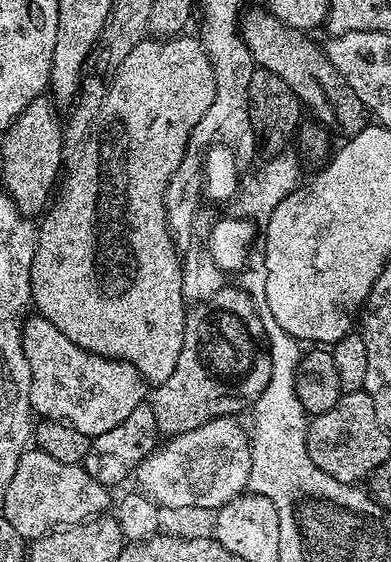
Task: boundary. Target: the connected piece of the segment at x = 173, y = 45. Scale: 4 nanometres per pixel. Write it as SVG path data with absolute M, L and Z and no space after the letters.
M179 35L165 39L141 41L136 43L136 47L132 47L131 53L124 58L124 63L120 63L116 75L110 81L110 88L106 91L106 98L98 112L98 120L90 130L90 136L80 146L82 154L79 155L74 170L70 174L68 174L69 172L65 174L52 204L45 210L44 216L41 218L38 225L38 246L30 268L32 305L41 316L47 317L56 328L64 331L64 335L68 335L68 339L72 339L72 343L84 347L84 351L95 353L101 357L109 357L112 361L132 363L132 367L136 367L136 371L140 371L144 380L154 387L162 385L164 379L168 379L168 375L172 375L172 371L176 371L176 359L180 355L180 347L184 343L188 312L188 302L182 297L180 253L176 248L174 238L170 236L162 196L168 187L170 176L174 174L176 167L180 167L180 159L184 159L184 151L191 131L196 127L196 123L200 123L200 119L204 119L204 111L208 111L208 107L212 107L212 99L216 99L216 75L212 69L212 63L204 51L201 40L197 36L190 36Z

